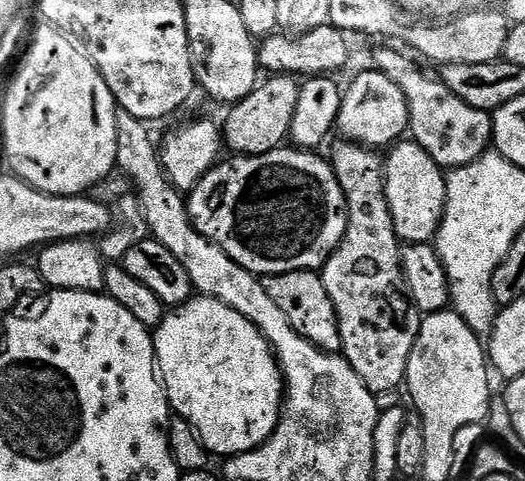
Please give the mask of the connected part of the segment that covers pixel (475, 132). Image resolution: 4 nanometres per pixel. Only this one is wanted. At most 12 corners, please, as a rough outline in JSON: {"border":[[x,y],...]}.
{"border":[[383,45],[385,73],[409,111],[409,135],[441,168],[492,146],[491,115],[465,105],[410,54]]}

